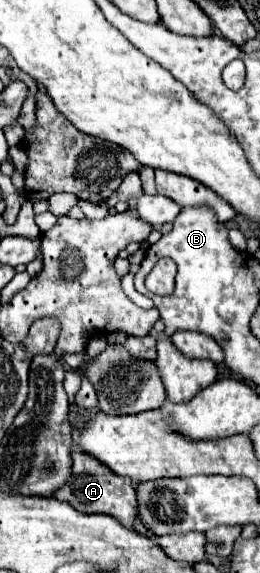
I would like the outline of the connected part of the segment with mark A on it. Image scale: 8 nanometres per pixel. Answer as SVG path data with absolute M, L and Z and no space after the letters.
M74 451L74 465L72 465L72 479L56 491L54 495L58 501L68 501L80 513L104 513L118 519L124 527L134 529L136 523L136 495L130 479L122 479L120 475L110 473L108 467L98 463L94 457L84 455L82 451Z

